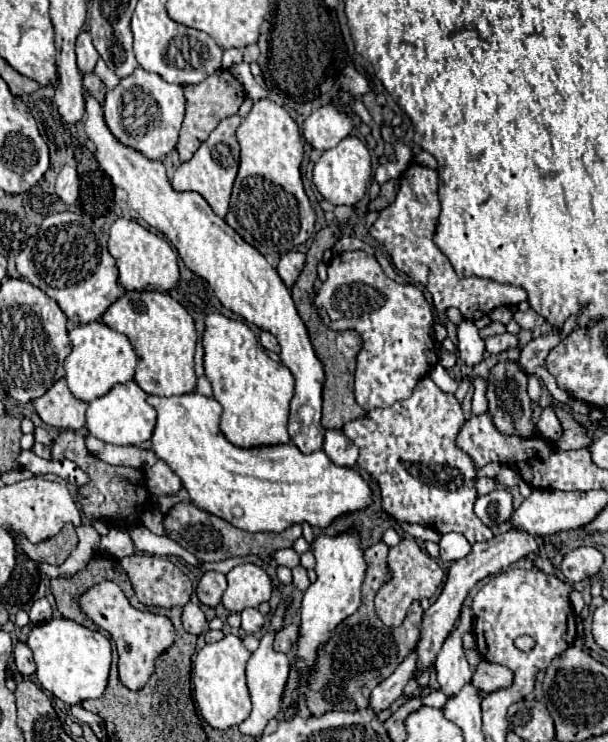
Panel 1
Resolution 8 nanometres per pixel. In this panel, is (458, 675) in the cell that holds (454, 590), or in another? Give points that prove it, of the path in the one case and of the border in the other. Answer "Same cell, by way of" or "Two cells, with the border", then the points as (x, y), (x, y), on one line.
Two cells, with the border (434, 668), (437, 655), (447, 635), (453, 630), (456, 623)

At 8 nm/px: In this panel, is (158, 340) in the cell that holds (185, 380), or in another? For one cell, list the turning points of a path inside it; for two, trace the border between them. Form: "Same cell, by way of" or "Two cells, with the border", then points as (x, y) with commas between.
Same cell, by way of (179, 374), (163, 361)

